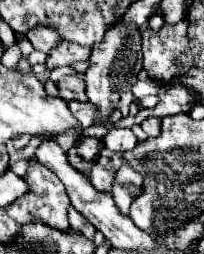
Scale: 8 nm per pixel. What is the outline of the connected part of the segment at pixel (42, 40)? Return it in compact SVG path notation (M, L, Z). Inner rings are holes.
M33 28L27 32L27 38L35 46L35 50L41 50L45 54L49 54L61 42L61 36L57 36L57 30L53 28Z

